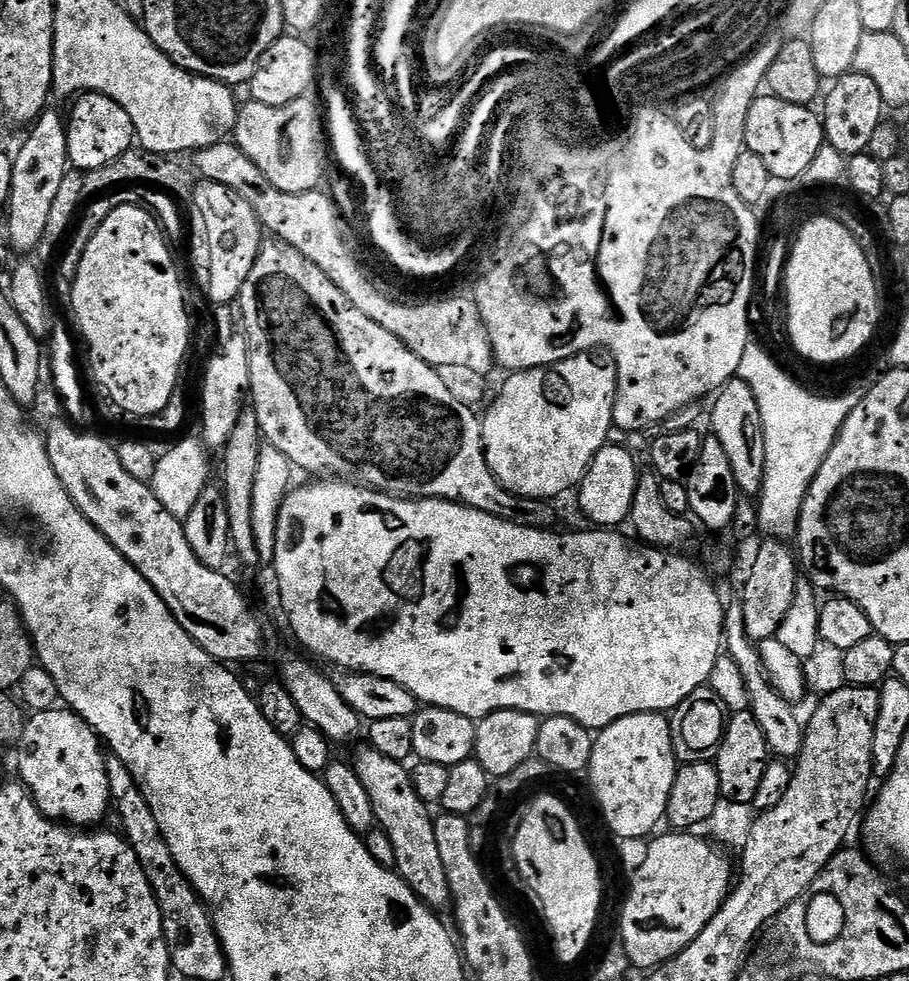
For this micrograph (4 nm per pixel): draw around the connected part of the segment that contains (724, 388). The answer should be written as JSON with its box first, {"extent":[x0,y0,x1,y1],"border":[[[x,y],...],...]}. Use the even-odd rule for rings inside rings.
{"extent":[710,378,766,497],"border":[[[739,378],[728,380],[721,386],[719,392],[715,393],[712,402],[710,432],[718,438],[718,442],[722,442],[722,447],[726,449],[730,466],[734,470],[734,482],[740,487],[745,497],[759,497],[766,470],[766,438],[762,430],[762,414],[758,410],[754,390],[750,390],[748,383]]]}

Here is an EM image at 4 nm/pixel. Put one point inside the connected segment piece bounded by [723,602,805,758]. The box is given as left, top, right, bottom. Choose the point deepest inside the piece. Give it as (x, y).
(784, 732)

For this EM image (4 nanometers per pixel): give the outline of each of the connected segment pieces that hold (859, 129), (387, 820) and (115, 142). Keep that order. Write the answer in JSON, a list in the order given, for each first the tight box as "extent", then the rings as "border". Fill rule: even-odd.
[{"extent":[822,70,886,158],"border":[[[851,70],[833,79],[830,86],[832,89],[829,92],[827,89],[822,100],[822,105],[824,104],[822,123],[827,147],[834,149],[836,153],[845,158],[868,151],[874,130],[886,120],[884,116],[886,107],[877,83],[873,78],[868,78],[866,74]]]},{"extent":[350,742,452,910],"border":[[[367,742],[361,744],[361,748],[350,757],[350,763],[358,778],[362,778],[362,786],[366,786],[366,794],[370,794],[370,803],[374,806],[377,825],[394,846],[395,871],[408,883],[410,890],[414,890],[414,894],[422,903],[433,910],[441,910],[440,908],[444,907],[447,909],[452,903],[450,878],[446,878],[446,866],[442,866],[442,854],[438,851],[438,842],[434,838],[432,825],[434,816],[433,813],[428,813],[431,812],[429,805],[424,804],[422,798],[418,798],[418,794],[414,794],[412,773],[401,761],[386,758],[386,754],[378,754],[378,750],[374,750]]]},{"extent":[66,92,136,172],"border":[[[97,92],[83,93],[76,102],[72,113],[68,112],[66,116],[68,163],[75,171],[93,172],[98,170],[98,166],[114,162],[114,158],[126,154],[126,150],[133,148],[136,140],[134,122],[130,122],[130,114],[126,114],[126,110],[118,106],[118,102]]]}]

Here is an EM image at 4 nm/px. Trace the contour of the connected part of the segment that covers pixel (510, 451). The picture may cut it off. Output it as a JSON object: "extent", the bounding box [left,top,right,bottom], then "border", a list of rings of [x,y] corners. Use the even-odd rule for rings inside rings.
{"extent":[482,354,616,500],"border":[[[581,354],[571,356],[565,360],[560,360],[557,364],[549,364],[546,368],[531,368],[525,372],[513,372],[507,377],[508,381],[496,393],[496,400],[487,405],[482,416],[482,431],[484,433],[484,457],[490,466],[490,470],[496,475],[496,480],[507,492],[512,492],[516,496],[524,496],[527,500],[546,500],[562,494],[562,490],[576,488],[584,480],[584,475],[588,473],[588,468],[592,464],[592,459],[598,454],[598,450],[609,443],[608,431],[614,425],[612,423],[612,411],[614,410],[614,398],[616,397],[616,366],[611,359],[595,360],[595,355]]]}

